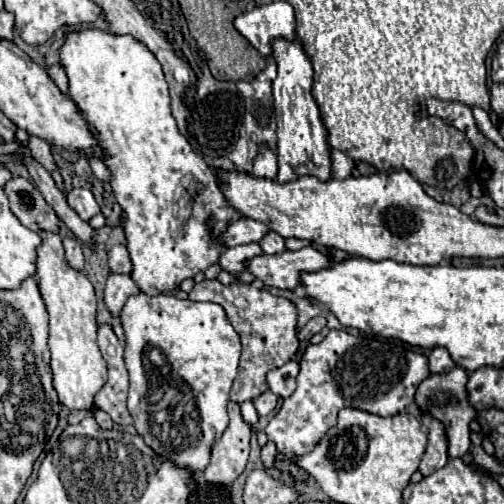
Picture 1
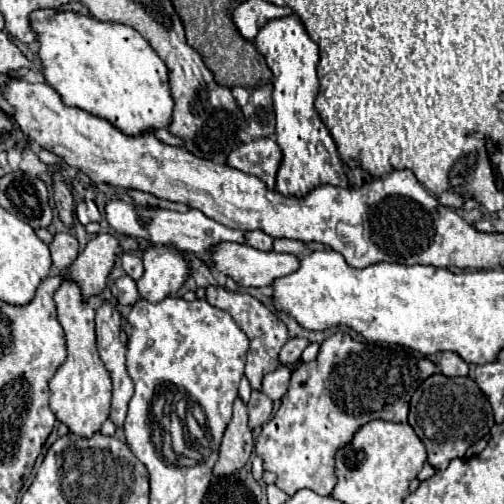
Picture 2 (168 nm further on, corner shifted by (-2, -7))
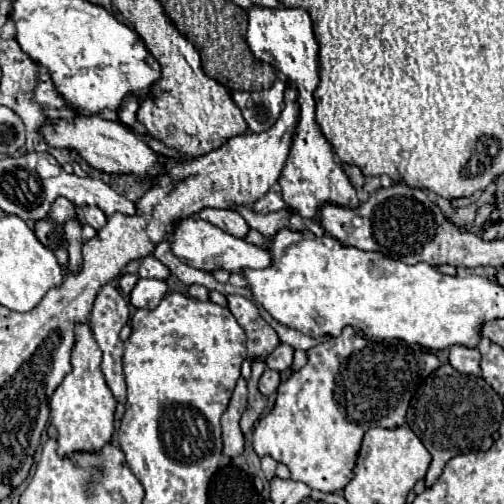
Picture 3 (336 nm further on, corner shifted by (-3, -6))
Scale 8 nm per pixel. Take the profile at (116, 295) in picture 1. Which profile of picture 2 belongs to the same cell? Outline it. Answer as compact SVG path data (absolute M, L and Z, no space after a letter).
M128 275L120 277L120 279L114 283L112 295L118 299L120 305L134 305L134 303L140 299L138 289L136 289L136 281L134 281L132 277L128 277Z

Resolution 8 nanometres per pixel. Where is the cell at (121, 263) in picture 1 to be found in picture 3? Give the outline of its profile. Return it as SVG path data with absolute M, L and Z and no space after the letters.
M145 256L139 266L139 278L161 278L169 276L169 268L163 266L155 256Z

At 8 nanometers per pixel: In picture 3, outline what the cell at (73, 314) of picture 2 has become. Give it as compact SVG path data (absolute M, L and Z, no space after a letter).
M87 322L75 324L75 346L71 354L73 370L65 376L65 380L57 386L51 396L51 422L59 430L59 454L71 454L77 450L95 452L101 450L103 444L111 440L113 434L113 414L115 414L115 398L103 378L101 372L101 350L89 330Z

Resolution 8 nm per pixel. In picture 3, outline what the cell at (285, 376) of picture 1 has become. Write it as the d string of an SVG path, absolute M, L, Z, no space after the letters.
M265 370L263 376L261 376L261 380L259 380L259 392L265 394L265 396L269 396L269 394L273 394L277 390L279 382L281 382L281 378L279 378L277 370Z

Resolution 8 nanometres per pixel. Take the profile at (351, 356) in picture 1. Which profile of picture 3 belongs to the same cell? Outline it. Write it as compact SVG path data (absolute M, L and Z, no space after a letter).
M345 326L343 332L337 336L337 338L331 338L319 346L313 346L311 350L307 350L307 364L293 372L289 376L289 380L281 382L279 390L277 390L277 400L275 400L275 408L259 420L259 424L255 426L255 434L253 434L253 450L257 452L259 458L263 456L271 456L275 462L279 464L285 464L291 472L291 480L299 480L299 482L305 482L307 486L311 486L313 490L321 490L321 492L339 492L345 488L345 484L353 478L353 464L355 464L355 458L357 458L357 452L359 452L359 446L361 446L361 440L363 440L363 434L371 428L371 426L383 426L383 428L397 428L397 426L403 426L405 424L405 412L407 412L407 406L409 406L409 400L411 400L411 388L415 386L415 382L421 378L421 376L427 376L431 374L433 370L439 368L439 360L435 354L421 354L421 356L415 356L417 352L401 342L401 340L389 340L389 342L373 342L373 340L367 340L363 338L361 334L357 334L351 326Z

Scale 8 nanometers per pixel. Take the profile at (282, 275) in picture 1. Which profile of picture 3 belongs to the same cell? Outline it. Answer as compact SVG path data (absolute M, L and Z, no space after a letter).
M187 218L187 220L179 222L171 250L181 262L185 262L193 268L199 268L199 270L207 270L207 272L227 270L229 274L241 274L245 268L261 270L261 268L271 266L271 252L267 248L249 244L241 238L235 238L235 236L219 230L217 226L213 226L205 220L195 220L195 218Z

